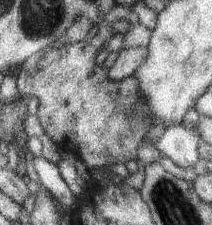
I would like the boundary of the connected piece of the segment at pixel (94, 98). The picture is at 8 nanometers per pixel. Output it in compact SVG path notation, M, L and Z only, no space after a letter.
M102 21L98 24L98 31L95 36L92 36L84 41L80 41L77 43L72 43L64 46L51 46L47 49L44 49L36 54L33 54L32 57L25 60L20 68L20 74L18 75L17 85L19 90L20 97L29 97L29 96L37 96L39 98L39 109L37 117L45 134L56 144L56 146L61 150L66 150L67 152L72 152L77 158L80 158L87 167L89 168L98 168L98 169L108 169L109 166L114 164L118 164L118 162L122 162L122 164L126 164L126 162L130 160L137 160L137 152L138 146L140 144L149 142L147 141L145 134L148 132L149 128L154 126L154 116L150 114L150 108L146 106L146 102L144 102L144 98L142 98L142 94L140 94L140 84L138 84L138 80L136 80L136 76L132 75L128 78L125 78L121 81L114 81L109 77L109 68L106 68L102 65L99 65L96 62L97 54L100 52L102 46L105 46L107 41L112 38L116 34L116 30L111 28L108 22Z

